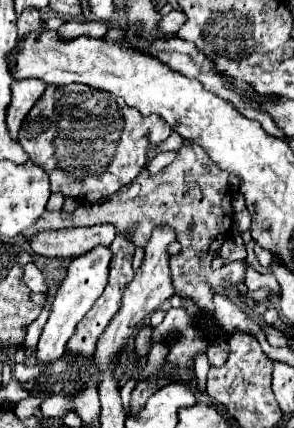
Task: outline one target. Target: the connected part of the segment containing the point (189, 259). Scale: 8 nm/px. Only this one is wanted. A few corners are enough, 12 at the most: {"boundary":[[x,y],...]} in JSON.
{"boundary":[[194,142],[172,164],[26,228],[114,224],[146,248],[168,226],[176,294],[214,310],[246,262],[210,270],[232,234],[228,174]]}

